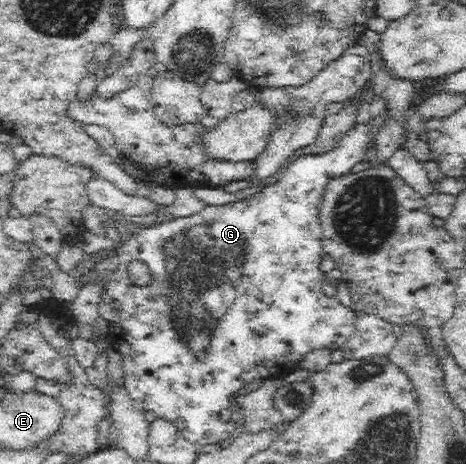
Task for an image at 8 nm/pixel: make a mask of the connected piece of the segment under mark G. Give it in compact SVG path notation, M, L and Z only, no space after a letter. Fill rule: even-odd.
M386 102L385 112L381 116L371 117L367 124L355 122L324 153L319 152L314 155L297 157L297 160L291 161L287 167L283 178L277 180L275 184L266 185L264 190L259 192L259 194L253 194L243 202L205 208L205 211L199 212L196 216L177 217L171 222L163 222L140 228L130 236L129 240L125 240L121 244L121 247L108 252L109 256L105 256L103 260L99 260L87 274L79 274L79 276L74 277L80 289L89 285L99 289L97 314L99 319L106 320L109 323L107 340L111 342L113 348L116 348L121 353L123 361L123 385L131 395L135 406L143 409L144 412L152 410L159 418L168 418L173 422L177 422L179 430L183 432L186 439L195 445L213 443L215 440L221 438L231 441L238 432L237 428L243 422L242 412L236 408L236 403L231 402L239 390L243 390L247 384L255 382L257 378L265 378L267 376L285 377L297 368L297 364L301 358L308 352L316 351L317 349L327 349L329 352L337 349L341 350L342 346L356 330L356 316L353 313L353 307L345 307L335 296L329 297L321 291L321 287L329 278L319 269L324 253L322 250L322 228L318 224L318 203L321 201L322 190L325 187L327 178L330 175L345 174L355 164L363 162L363 157L367 154L367 150L375 144L375 138L377 138L379 130L391 118L396 120L396 113L388 105L388 102ZM132 261L143 262L151 269L153 280L145 288L136 288L131 285L127 266Z

